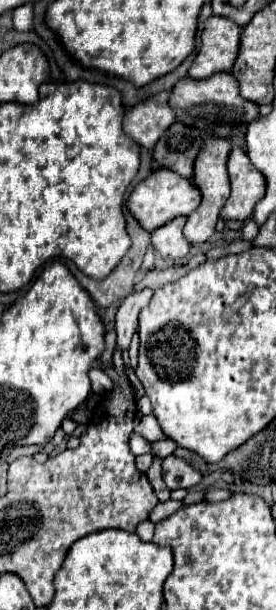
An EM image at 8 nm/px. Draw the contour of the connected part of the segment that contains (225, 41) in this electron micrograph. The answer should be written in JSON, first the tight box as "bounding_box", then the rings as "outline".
{"bounding_box":[189,17,241,79],"outline":[[[209,17],[201,35],[201,49],[189,69],[191,79],[207,79],[219,71],[231,71],[241,47],[241,29],[227,17]]]}

